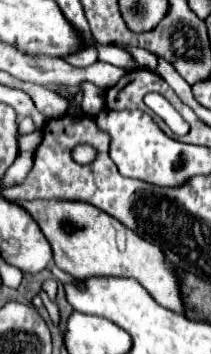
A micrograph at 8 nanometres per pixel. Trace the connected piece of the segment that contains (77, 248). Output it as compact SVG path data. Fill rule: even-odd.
M26 201L26 203L20 203L20 205L40 225L44 237L48 239L48 243L54 251L54 263L60 269L68 271L70 275L74 275L78 279L90 279L94 275L134 277L154 297L156 303L160 303L162 307L168 307L170 311L176 311L176 313L184 315L184 311L180 311L180 287L176 287L176 271L178 269L176 269L174 263L168 261L168 257L164 255L164 251L160 251L158 245L146 243L146 239L136 235L132 229L124 227L114 217L110 217L108 213L96 209L94 205L88 205L88 203L80 203L80 201Z

